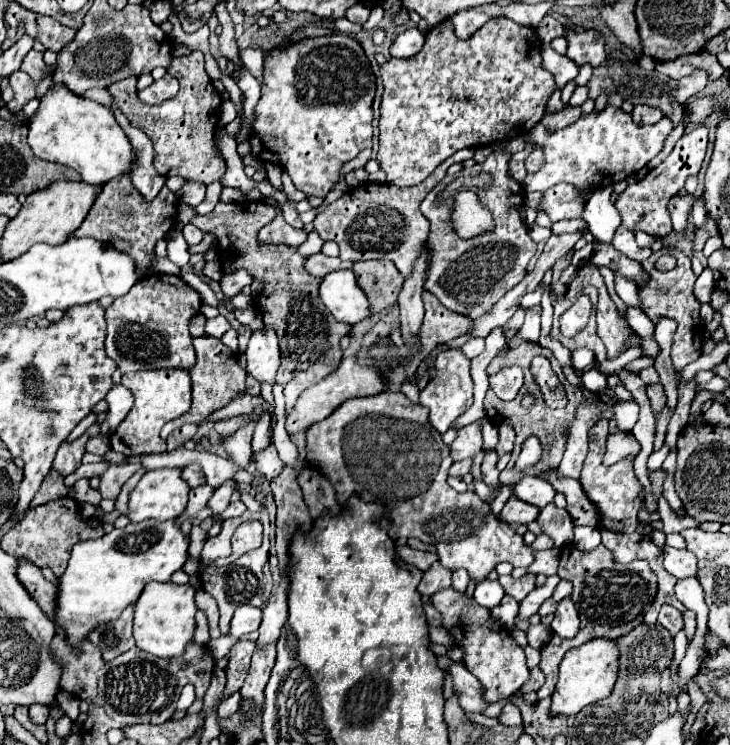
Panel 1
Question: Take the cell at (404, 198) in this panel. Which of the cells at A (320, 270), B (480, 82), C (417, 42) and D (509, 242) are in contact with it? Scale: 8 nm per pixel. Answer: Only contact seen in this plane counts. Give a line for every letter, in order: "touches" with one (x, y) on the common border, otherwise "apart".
A: touches (345, 260)
B: touches (431, 173)
C: apart
D: touches (424, 214)

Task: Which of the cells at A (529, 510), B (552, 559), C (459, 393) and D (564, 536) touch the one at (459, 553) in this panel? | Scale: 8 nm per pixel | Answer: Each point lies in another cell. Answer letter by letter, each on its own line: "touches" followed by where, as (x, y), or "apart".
A: touches (505, 521)
B: touches (534, 558)
C: touches (429, 419)
D: touches (550, 538)

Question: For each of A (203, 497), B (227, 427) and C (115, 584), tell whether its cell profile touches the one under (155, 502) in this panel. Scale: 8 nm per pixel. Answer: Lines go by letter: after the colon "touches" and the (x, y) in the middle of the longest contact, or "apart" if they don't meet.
A: touches (186, 504)
B: apart
C: touches (154, 519)

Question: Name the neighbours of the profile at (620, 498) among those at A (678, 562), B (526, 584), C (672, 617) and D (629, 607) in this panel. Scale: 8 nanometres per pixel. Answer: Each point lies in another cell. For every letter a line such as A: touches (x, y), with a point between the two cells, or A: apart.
A: touches (665, 567)
B: apart
C: touches (669, 604)
D: touches (631, 562)

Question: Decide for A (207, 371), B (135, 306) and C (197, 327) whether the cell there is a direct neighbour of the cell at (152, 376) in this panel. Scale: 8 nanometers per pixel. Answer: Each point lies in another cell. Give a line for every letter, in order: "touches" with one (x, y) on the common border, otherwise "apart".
A: touches (180, 414)
B: touches (157, 368)
C: apart

